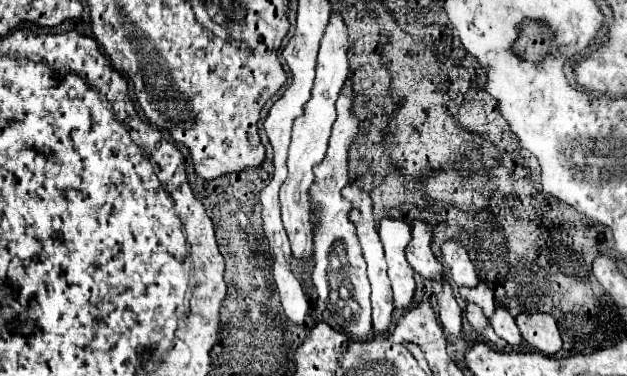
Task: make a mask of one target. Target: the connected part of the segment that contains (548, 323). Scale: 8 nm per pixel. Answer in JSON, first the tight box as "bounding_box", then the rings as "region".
{"bounding_box":[516,313,562,355],"region":[[[520,313],[516,317],[518,329],[534,349],[544,355],[554,355],[562,347],[556,319],[548,313]]]}

